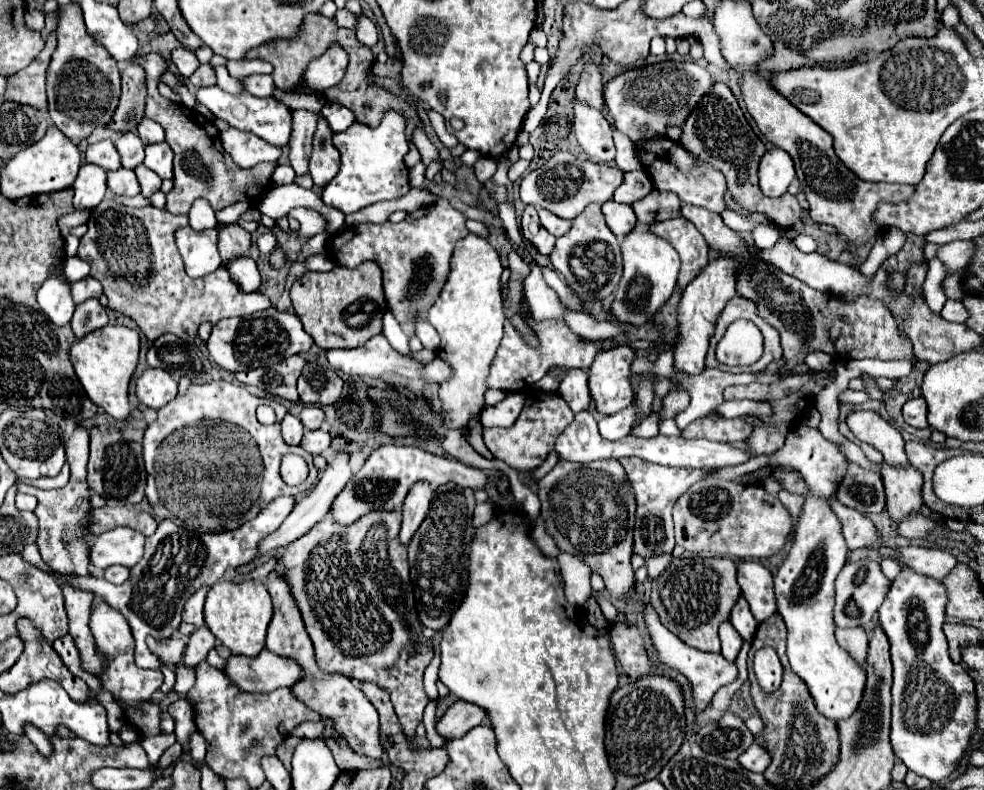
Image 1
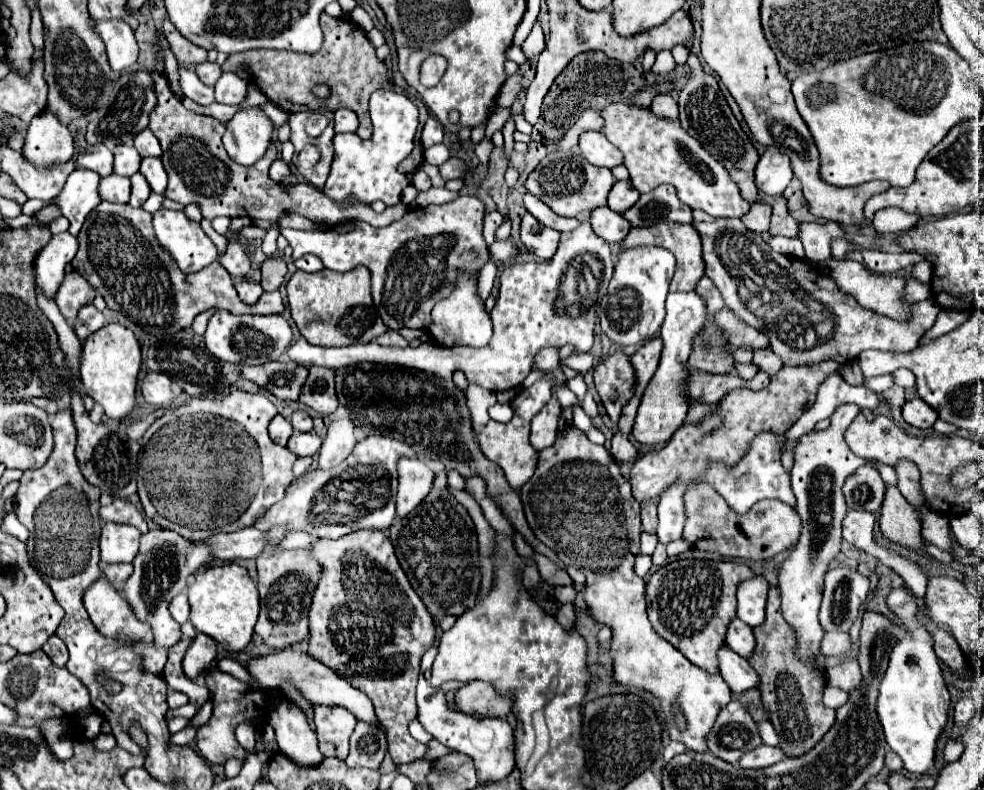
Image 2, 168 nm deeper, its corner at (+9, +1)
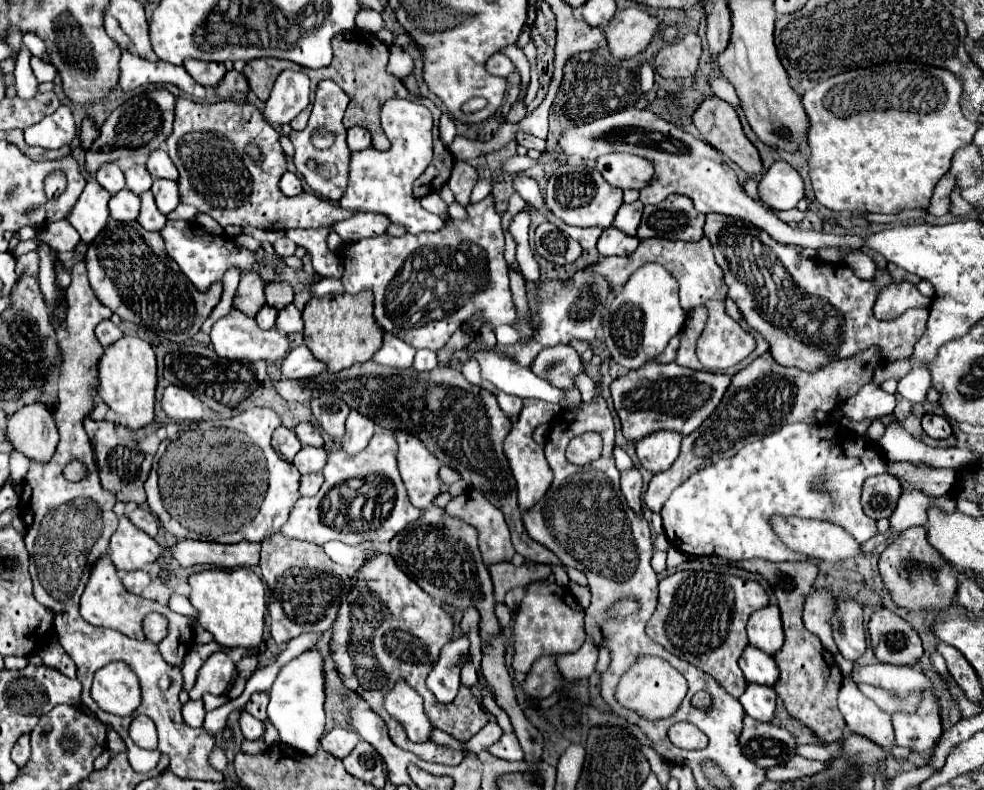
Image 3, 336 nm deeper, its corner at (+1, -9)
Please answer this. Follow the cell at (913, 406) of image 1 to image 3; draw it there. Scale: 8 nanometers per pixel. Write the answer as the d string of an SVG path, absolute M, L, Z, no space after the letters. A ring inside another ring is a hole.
M926 413L922 417L922 429L926 435L934 437L934 439L946 439L952 435L952 425L946 417L934 415L934 413Z

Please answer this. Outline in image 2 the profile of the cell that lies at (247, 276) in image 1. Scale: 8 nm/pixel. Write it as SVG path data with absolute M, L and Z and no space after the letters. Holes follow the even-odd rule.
M234 281L234 285L236 285L236 291L238 291L238 295L240 295L240 299L246 303L246 305L254 305L258 299L260 299L260 295L264 293L262 291L262 287L260 287L260 283L252 283L252 281Z

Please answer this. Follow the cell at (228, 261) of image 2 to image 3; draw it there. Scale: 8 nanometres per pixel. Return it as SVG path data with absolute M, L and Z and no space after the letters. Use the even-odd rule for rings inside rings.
M248 271L242 275L240 285L238 285L238 301L234 305L238 305L246 315L254 317L256 309L260 309L260 305L264 305L264 287L266 283L260 279L260 275Z

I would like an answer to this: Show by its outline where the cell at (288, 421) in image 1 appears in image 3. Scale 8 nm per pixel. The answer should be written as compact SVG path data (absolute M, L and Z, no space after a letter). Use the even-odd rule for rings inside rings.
M280 425L280 427L274 431L274 435L272 435L272 447L274 447L274 451L276 451L282 459L292 461L294 455L300 451L302 445L300 445L300 439L296 437L294 431L290 431L290 429L286 429L284 425Z

